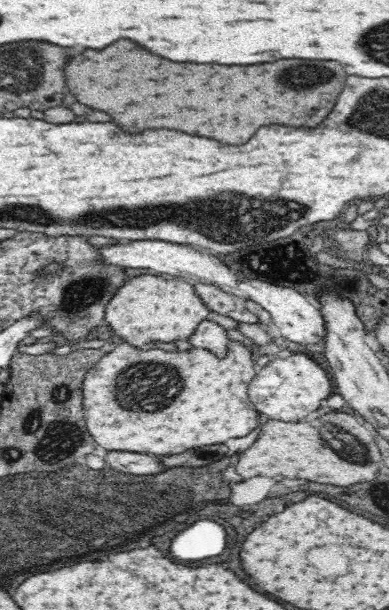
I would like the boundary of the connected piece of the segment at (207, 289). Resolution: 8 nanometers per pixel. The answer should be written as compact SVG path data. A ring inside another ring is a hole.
M195 282L193 287L195 293L210 311L215 311L215 313L233 318L241 323L259 323L262 320L246 308L245 298L231 295L214 285Z

